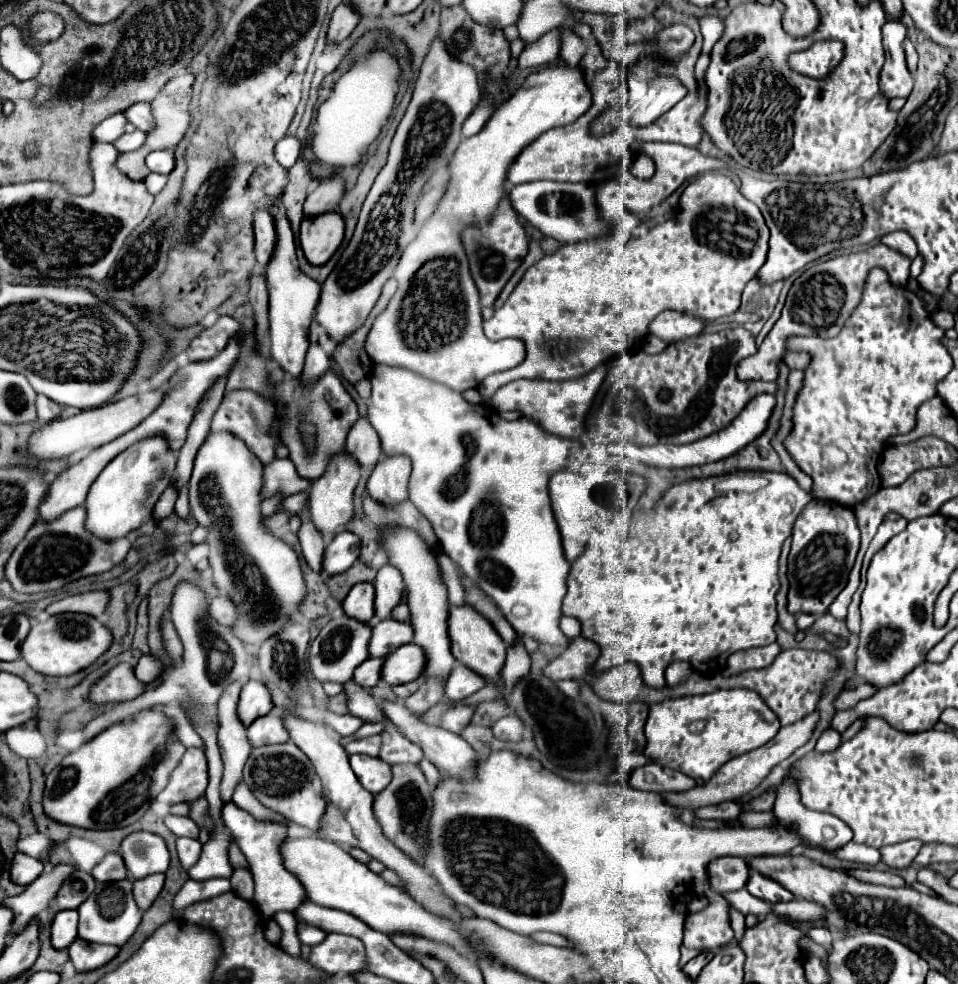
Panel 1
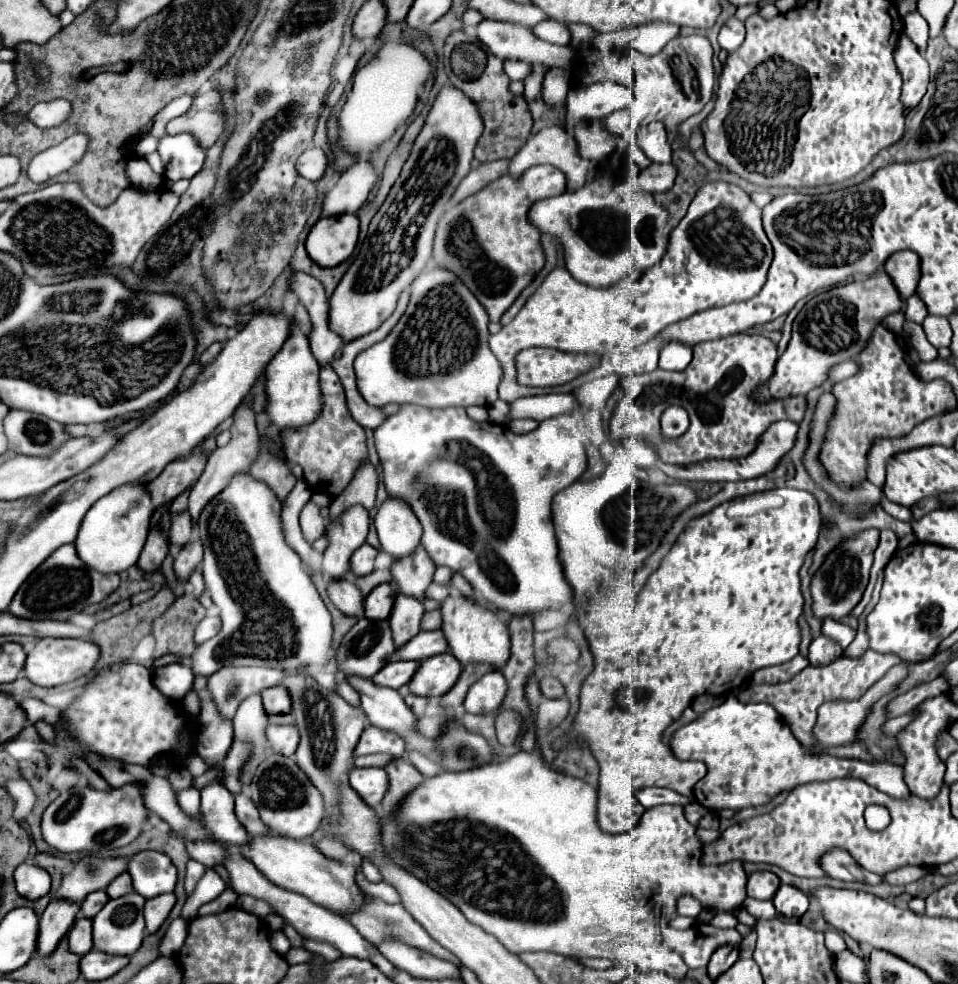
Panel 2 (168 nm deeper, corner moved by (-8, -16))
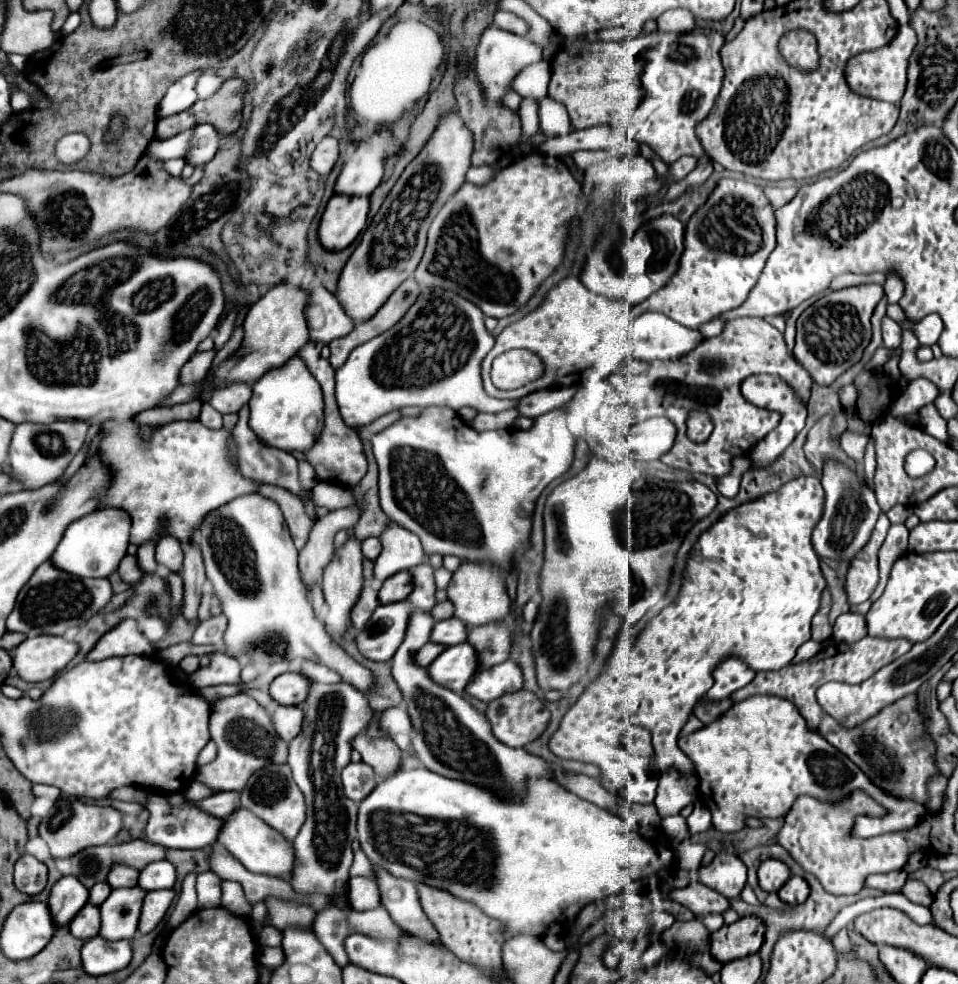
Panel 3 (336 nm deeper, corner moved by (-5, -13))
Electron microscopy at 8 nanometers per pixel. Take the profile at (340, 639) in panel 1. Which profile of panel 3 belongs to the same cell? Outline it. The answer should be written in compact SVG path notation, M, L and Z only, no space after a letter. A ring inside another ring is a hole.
M398 601L392 605L378 605L370 621L356 635L356 645L362 657L370 661L388 661L404 639L408 625L410 603Z

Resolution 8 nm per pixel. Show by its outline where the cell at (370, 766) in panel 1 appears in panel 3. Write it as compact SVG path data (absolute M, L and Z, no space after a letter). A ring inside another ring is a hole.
M362 761L360 763L350 763L342 771L342 785L344 785L346 797L352 799L352 801L356 801L356 803L360 803L376 787L374 771L370 769L370 765L366 765Z

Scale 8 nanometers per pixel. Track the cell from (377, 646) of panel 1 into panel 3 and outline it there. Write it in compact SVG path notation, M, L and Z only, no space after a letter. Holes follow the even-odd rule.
M454 617L438 621L430 633L430 641L446 645L446 647L464 643L466 641L466 627L462 621L456 621Z

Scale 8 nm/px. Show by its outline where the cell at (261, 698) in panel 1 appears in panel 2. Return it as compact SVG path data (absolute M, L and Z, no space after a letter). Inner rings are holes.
M273 686L273 688L267 688L265 692L261 692L265 712L287 714L291 710L291 696L289 696L289 690L287 690L287 696L285 696L285 690L287 688L283 688L283 686Z

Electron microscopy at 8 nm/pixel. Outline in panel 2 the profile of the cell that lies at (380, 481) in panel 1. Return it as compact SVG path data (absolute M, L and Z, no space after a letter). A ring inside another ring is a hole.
M385 500L375 516L381 550L399 560L411 556L421 542L421 524L401 500Z

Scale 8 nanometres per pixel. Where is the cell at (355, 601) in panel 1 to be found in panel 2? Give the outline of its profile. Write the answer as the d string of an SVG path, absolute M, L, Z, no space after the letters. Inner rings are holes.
M391 584L377 586L365 600L365 616L369 618L389 618L395 600L395 588Z

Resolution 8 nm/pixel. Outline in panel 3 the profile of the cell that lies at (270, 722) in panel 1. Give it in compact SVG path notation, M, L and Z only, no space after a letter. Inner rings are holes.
M278 707L276 713L272 715L272 723L274 723L276 733L286 743L290 743L298 735L298 729L302 727L302 717L304 715L300 707Z

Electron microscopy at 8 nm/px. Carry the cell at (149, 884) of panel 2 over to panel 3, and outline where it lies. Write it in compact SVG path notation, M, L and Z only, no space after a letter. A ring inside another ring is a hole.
M162 859L162 861L154 861L154 863L146 865L140 871L138 885L144 891L156 891L156 889L172 889L174 881L176 881L174 865L170 865L170 861L166 861L166 859Z

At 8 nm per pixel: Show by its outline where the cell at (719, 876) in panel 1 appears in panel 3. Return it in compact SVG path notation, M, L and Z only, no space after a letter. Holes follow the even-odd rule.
M776 859L764 861L758 869L758 883L766 893L778 891L788 881L788 877L790 877L788 867Z

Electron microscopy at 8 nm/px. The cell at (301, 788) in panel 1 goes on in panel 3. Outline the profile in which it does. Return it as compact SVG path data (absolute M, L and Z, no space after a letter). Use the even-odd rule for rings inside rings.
M286 763L266 765L266 769L258 769L258 773L254 773L244 787L240 795L240 805L266 821L272 829L280 831L288 841L294 841L306 817L306 803L302 791L298 789L298 785L294 785L294 779L290 777L290 767Z

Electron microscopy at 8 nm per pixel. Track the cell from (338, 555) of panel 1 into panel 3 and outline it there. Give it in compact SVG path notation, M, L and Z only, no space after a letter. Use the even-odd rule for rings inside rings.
M370 537L370 539L364 539L362 541L362 553L364 553L364 557L366 559L370 559L370 561L374 561L378 555L380 555L380 541L378 541L378 537Z

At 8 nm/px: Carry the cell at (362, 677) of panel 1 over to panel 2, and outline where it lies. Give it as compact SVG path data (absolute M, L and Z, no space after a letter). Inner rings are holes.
M393 660L381 672L377 672L377 676L373 676L373 682L385 684L389 688L401 688L413 678L413 672L417 672L419 666L421 662L413 660Z

